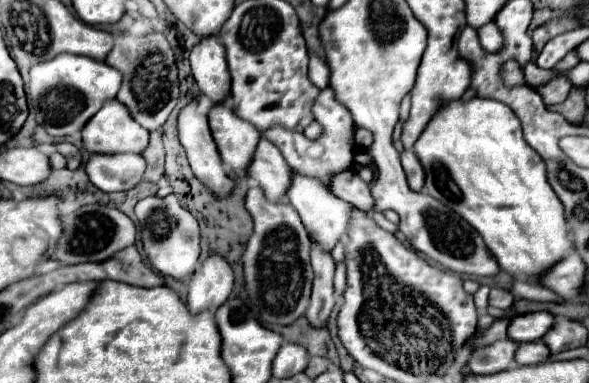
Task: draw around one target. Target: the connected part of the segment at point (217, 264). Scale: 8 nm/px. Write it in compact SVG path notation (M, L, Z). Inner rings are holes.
M210 254L190 278L190 288L188 288L188 308L190 308L190 312L196 314L196 312L206 310L206 308L210 308L210 310L218 308L230 296L232 286L234 286L232 266L226 262L226 258L222 254Z

